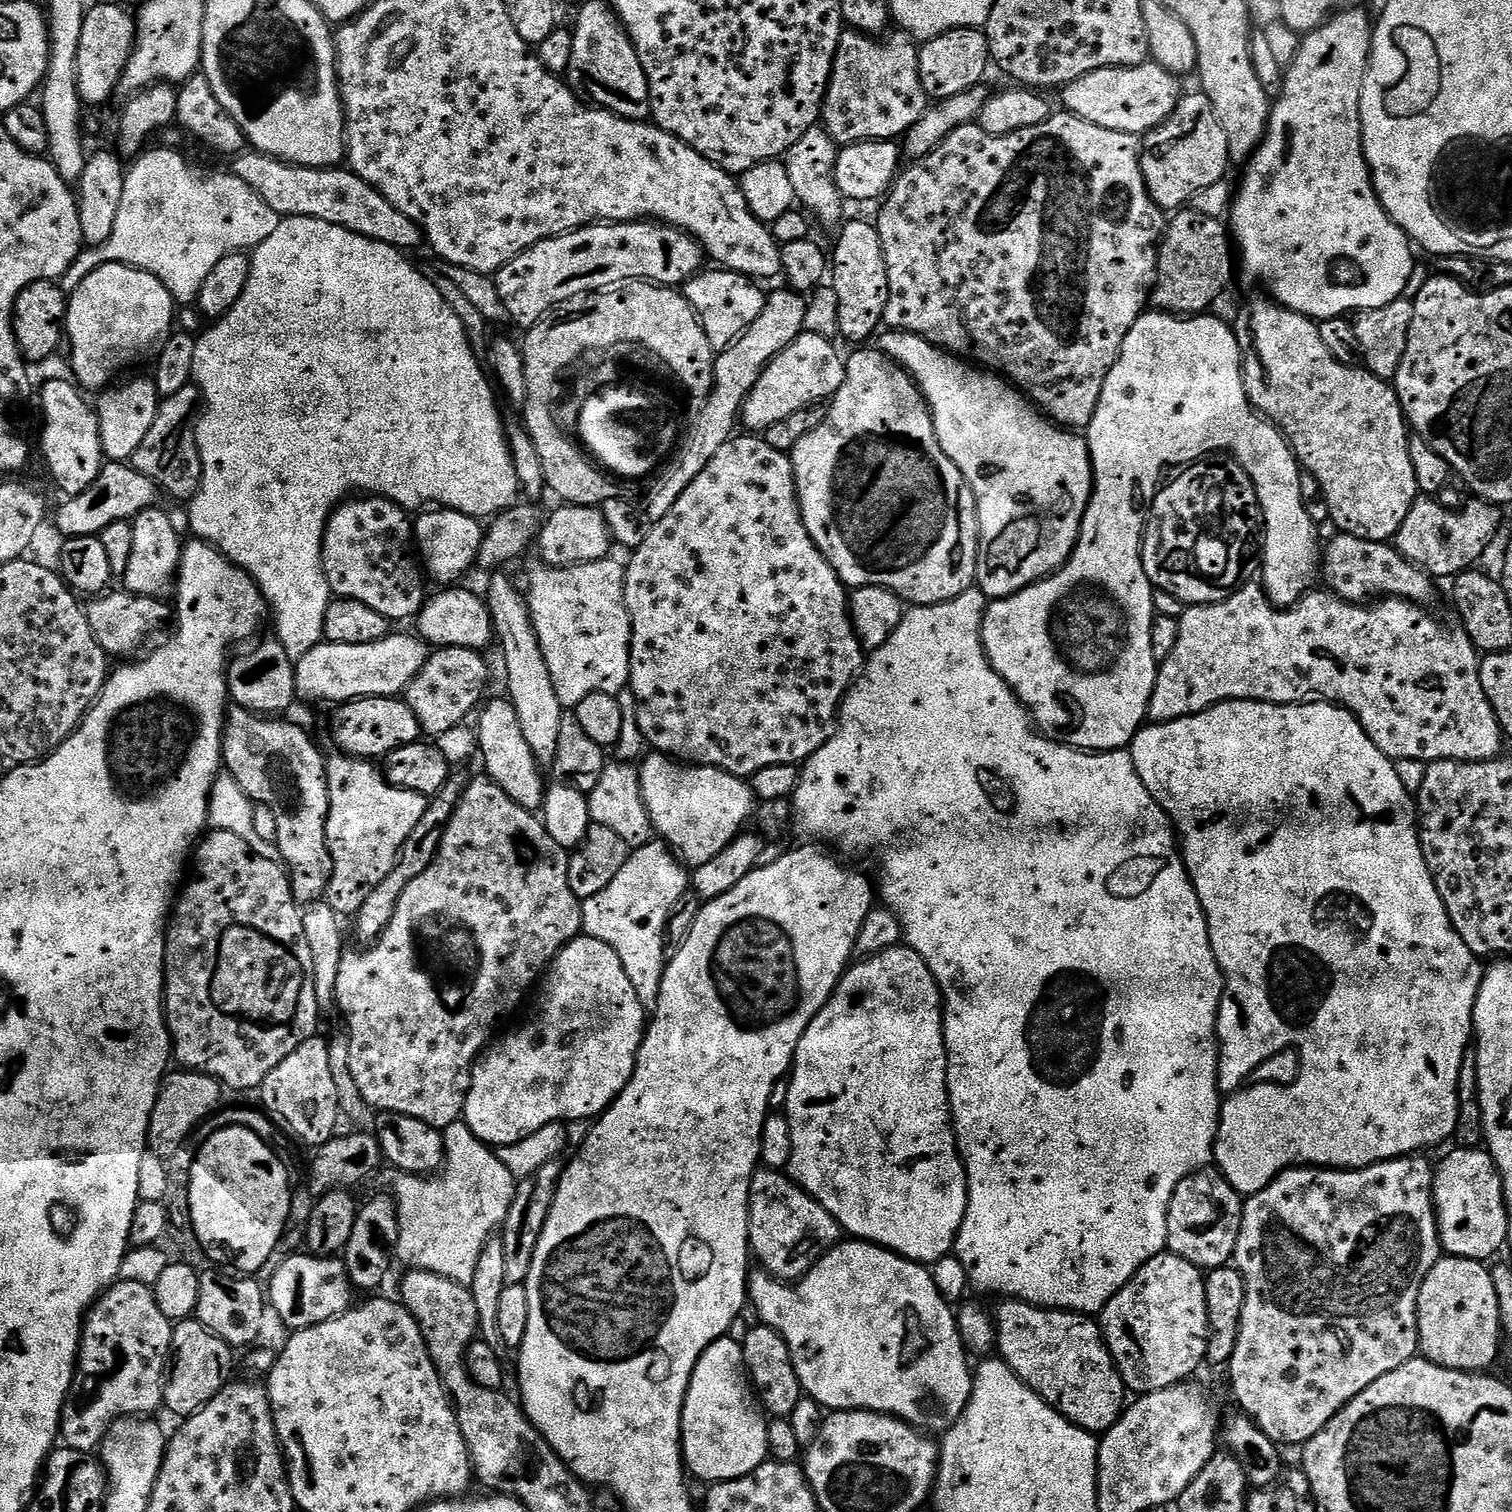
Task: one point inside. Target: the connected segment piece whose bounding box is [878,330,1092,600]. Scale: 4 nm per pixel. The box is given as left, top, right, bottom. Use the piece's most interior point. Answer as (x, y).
(1032, 480)

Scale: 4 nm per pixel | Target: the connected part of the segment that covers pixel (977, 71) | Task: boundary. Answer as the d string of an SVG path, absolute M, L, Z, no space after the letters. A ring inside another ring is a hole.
M951 28L938 38L925 40L919 45L918 78L922 78L922 90L926 90L929 101L939 102L954 98L974 86L984 84L990 57L988 37L978 28Z

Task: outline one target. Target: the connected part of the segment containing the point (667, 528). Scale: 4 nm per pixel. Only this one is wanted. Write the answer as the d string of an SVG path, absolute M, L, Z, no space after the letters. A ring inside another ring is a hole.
M733 435L706 462L706 470L682 490L678 502L670 506L666 518L651 525L648 537L636 548L632 561L624 570L624 597L630 614L630 693L636 699L636 724L653 745L655 751L687 762L693 766L720 768L732 776L751 778L766 766L779 764L803 765L832 737L838 723L840 705L848 693L866 659L866 649L856 637L850 611L850 592L830 562L814 546L800 513L800 499L796 493L794 466L789 453L774 450L759 435Z

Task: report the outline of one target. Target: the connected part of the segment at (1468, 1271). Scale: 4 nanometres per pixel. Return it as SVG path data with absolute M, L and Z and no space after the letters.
M1449 1255L1441 1258L1422 1282L1416 1313L1423 1359L1463 1372L1484 1372L1501 1359L1498 1297L1489 1269L1481 1261Z

